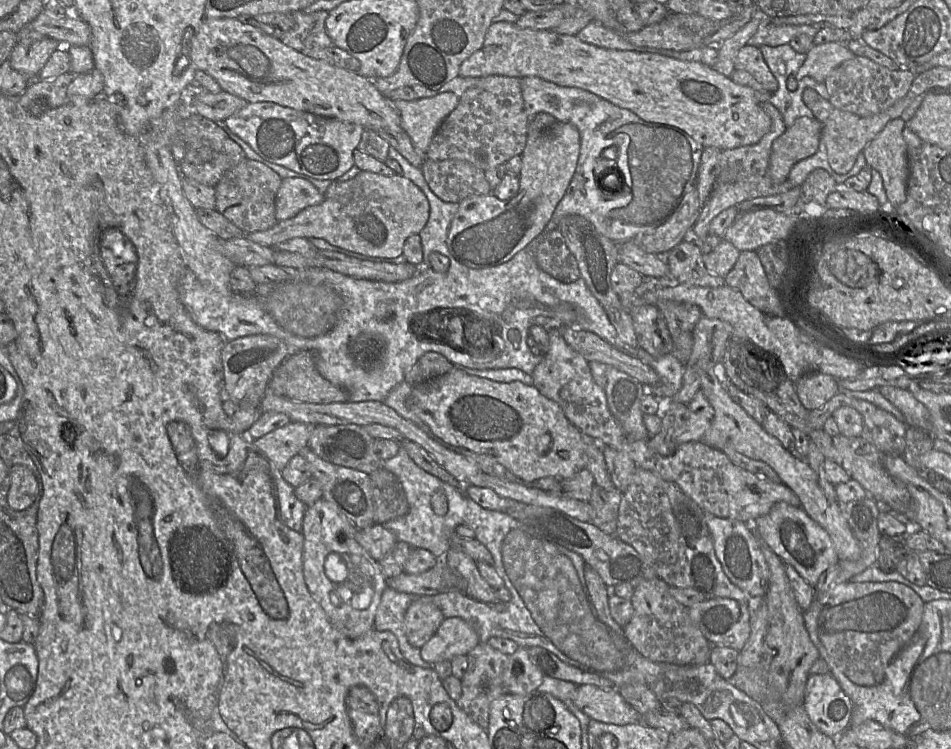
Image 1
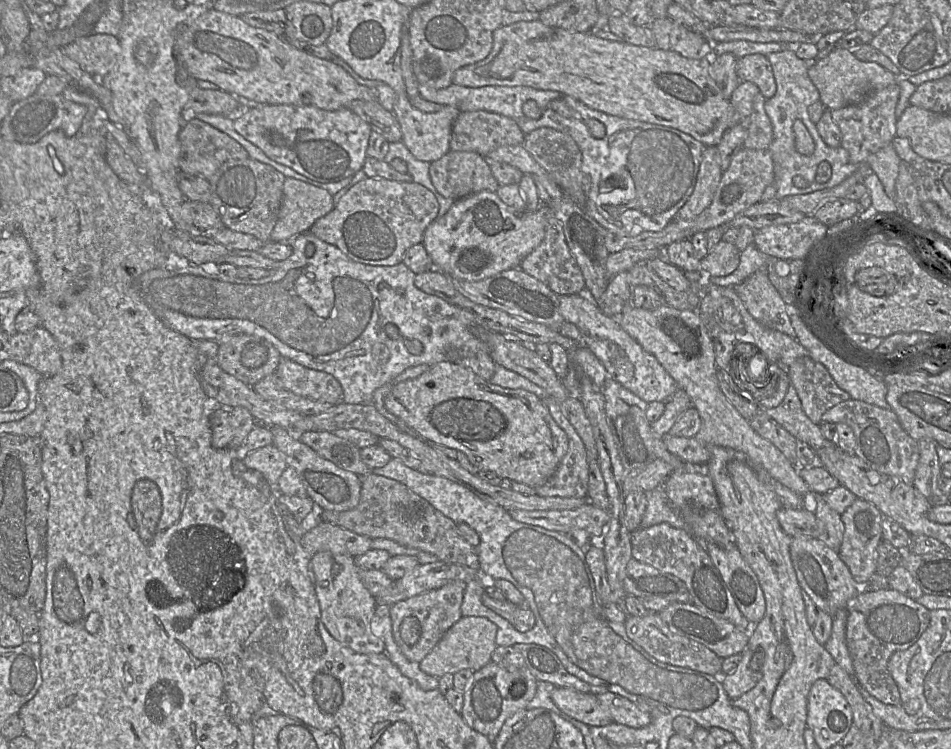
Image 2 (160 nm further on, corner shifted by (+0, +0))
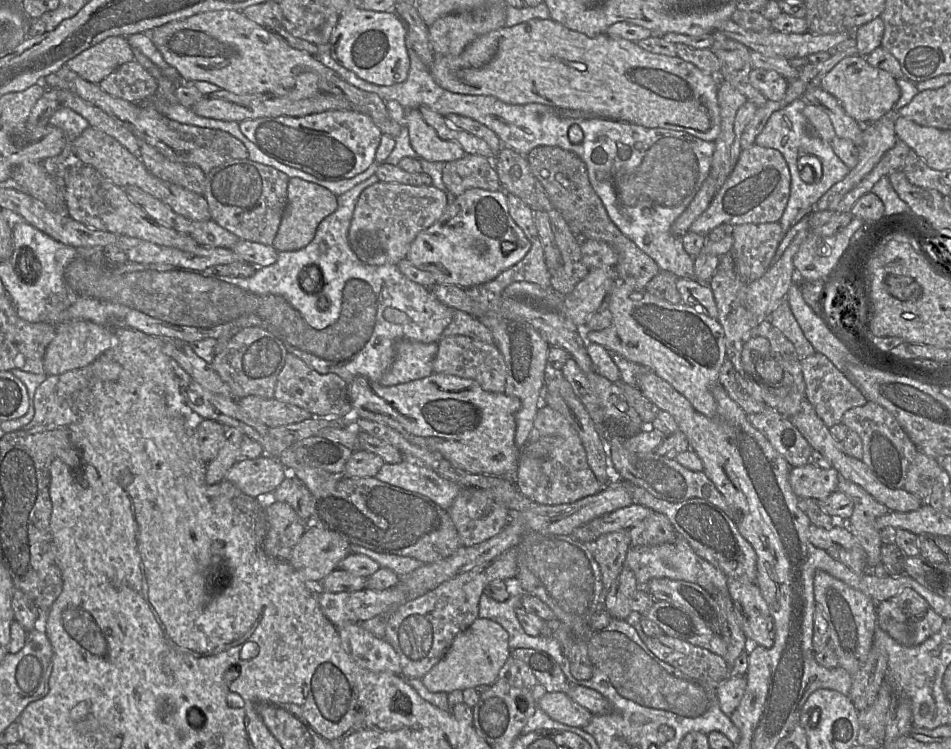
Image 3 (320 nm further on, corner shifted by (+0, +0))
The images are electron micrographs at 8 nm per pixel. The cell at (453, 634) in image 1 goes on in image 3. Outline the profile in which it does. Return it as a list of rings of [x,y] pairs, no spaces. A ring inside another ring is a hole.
[[[478,618],[454,638],[444,657],[421,678],[421,681],[430,692],[450,693],[476,686],[489,686],[497,680],[498,672],[509,657],[507,632],[492,620]]]

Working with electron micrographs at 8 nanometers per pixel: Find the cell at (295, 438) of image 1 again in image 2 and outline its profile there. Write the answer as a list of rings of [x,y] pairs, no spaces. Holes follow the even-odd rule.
[[[273,444],[246,453],[243,461],[248,468],[260,472],[275,487],[288,466],[284,454]]]

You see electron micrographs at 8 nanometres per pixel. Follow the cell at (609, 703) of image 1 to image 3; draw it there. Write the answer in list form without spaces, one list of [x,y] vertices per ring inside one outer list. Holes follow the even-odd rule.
[[[541,691],[536,704],[553,720],[573,727],[582,728],[593,717],[589,710],[572,700],[565,692]]]

